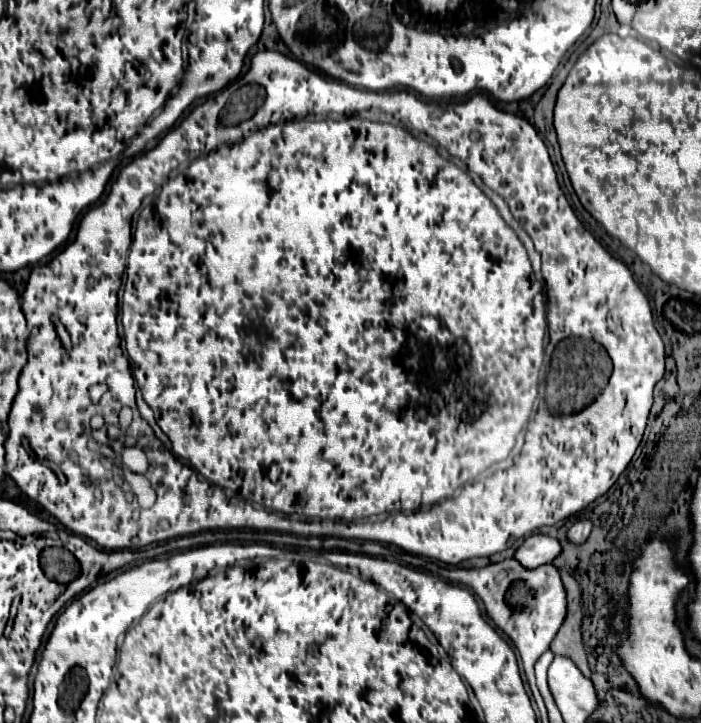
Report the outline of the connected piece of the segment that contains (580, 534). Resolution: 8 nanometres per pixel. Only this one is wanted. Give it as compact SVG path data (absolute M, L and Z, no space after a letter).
M578 520L570 526L568 530L568 540L572 544L584 544L590 536L590 530L592 530L592 522L590 520Z

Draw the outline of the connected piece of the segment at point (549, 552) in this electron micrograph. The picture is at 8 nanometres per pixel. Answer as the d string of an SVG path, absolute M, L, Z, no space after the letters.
M532 534L524 540L524 544L516 550L514 558L522 562L526 568L538 568L542 564L550 564L560 554L560 544L554 536Z

